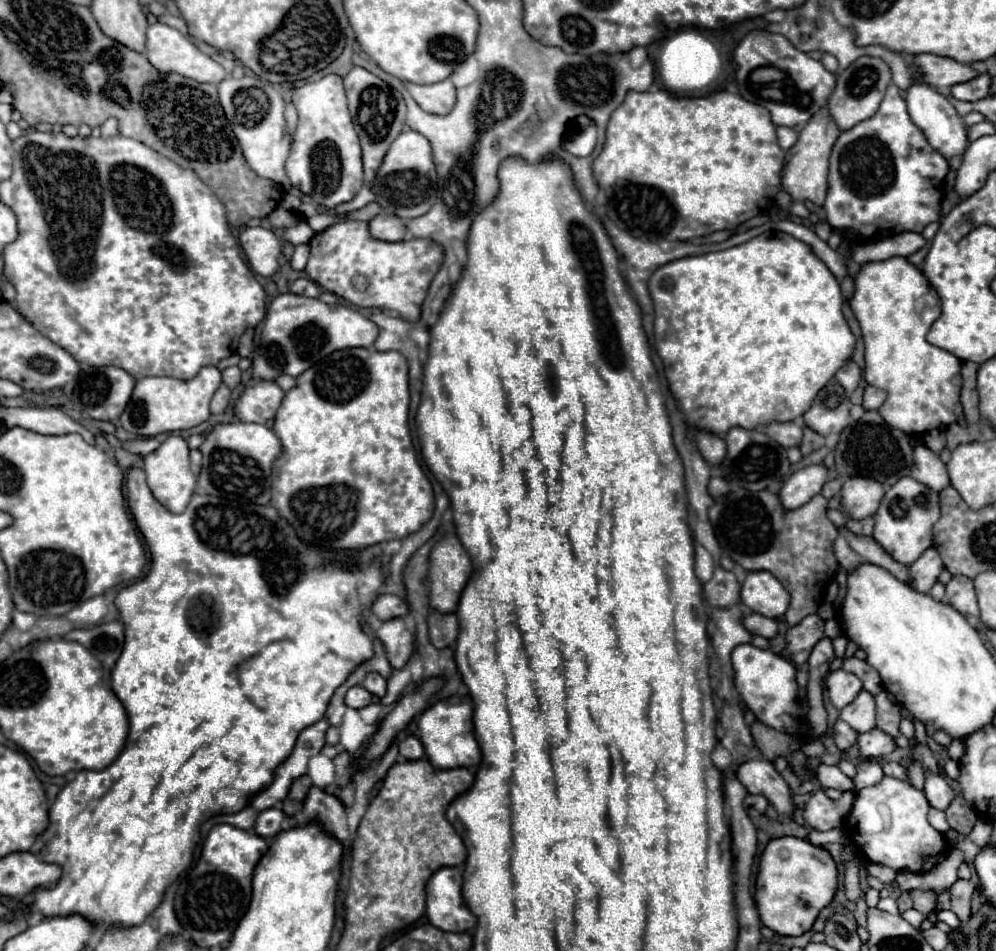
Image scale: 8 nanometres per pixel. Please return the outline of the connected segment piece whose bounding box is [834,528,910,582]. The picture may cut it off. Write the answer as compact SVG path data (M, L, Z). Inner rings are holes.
M836 528L836 530L838 536L834 540L834 554L838 562L846 568L846 572L852 572L862 562L872 562L886 568L898 580L910 582L908 566L896 562L872 536L858 536L848 528Z

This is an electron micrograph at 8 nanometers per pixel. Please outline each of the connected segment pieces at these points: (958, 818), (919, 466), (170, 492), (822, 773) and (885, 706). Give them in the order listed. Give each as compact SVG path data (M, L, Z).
M956 794L954 800L950 802L950 806L946 808L946 818L948 818L948 824L950 824L952 830L956 830L960 834L968 834L974 828L976 812L964 800L962 794Z
M920 444L914 448L914 466L912 466L912 478L918 482L924 482L928 488L934 488L940 492L950 484L946 464L940 460L940 454L932 452L928 446Z
M180 436L166 438L154 452L144 456L144 472L146 472L148 488L152 490L154 498L174 514L184 512L196 488L196 476L190 470L190 450L186 440Z
M818 764L814 770L816 780L822 784L822 788L836 788L842 792L848 792L854 788L852 780L840 772L838 766L828 766L828 764Z
M882 690L876 694L876 726L884 732L890 732L890 736L898 736L898 724L900 724L900 704L896 702L894 694L888 690Z

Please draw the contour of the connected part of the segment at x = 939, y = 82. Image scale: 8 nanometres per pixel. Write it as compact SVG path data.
M918 54L912 62L922 70L924 82L928 82L934 88L950 88L958 82L968 82L980 74L968 64L936 54Z

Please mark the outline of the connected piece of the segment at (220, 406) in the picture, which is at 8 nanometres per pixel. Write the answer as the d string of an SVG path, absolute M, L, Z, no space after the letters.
M220 384L220 388L216 390L216 394L212 398L210 412L212 414L222 414L226 410L226 406L230 404L230 400L232 400L232 390L226 384Z

